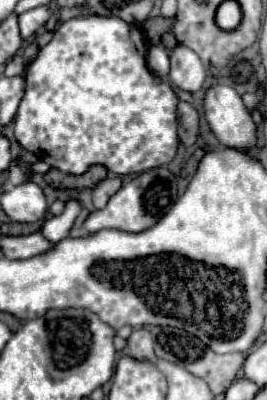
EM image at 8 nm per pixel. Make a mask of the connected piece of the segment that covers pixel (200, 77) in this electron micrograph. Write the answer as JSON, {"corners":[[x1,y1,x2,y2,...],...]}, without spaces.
{"corners":[[176,45,170,53,170,83,176,89,194,93,198,89,202,89,204,81,206,81,206,67,202,65,200,57,184,47,184,45]]}

